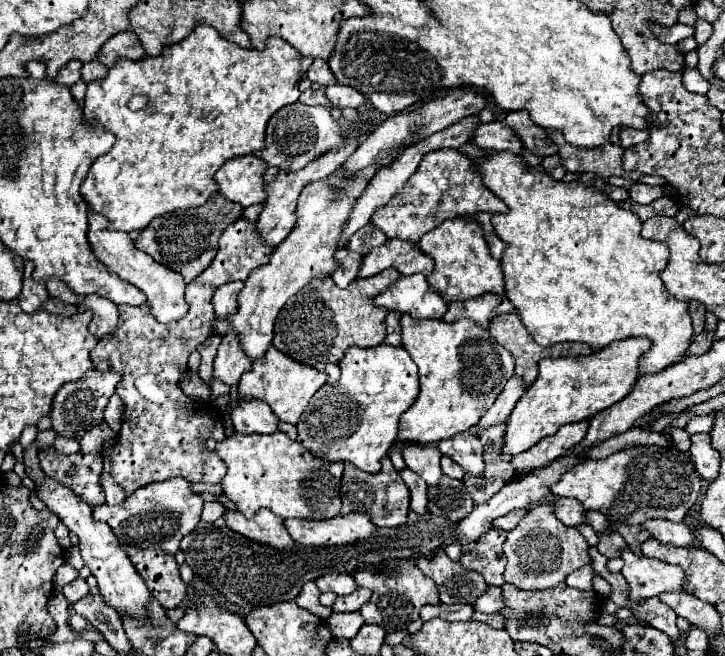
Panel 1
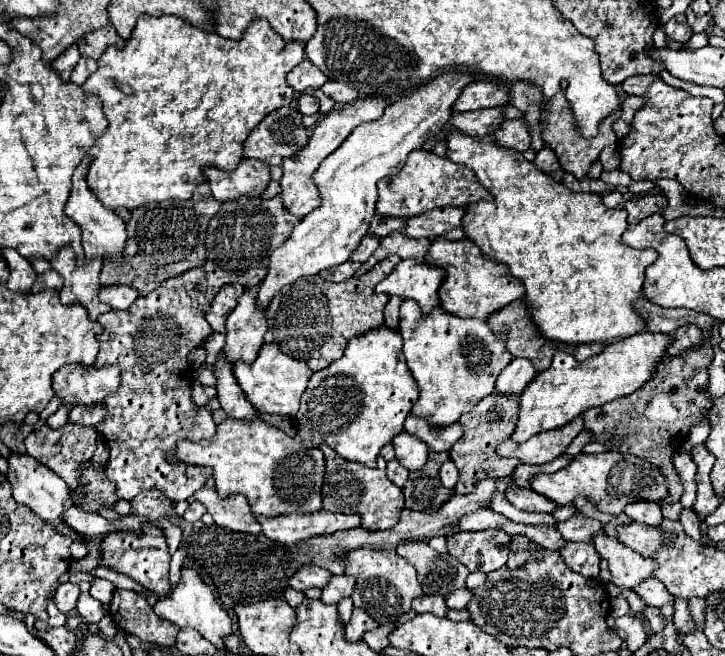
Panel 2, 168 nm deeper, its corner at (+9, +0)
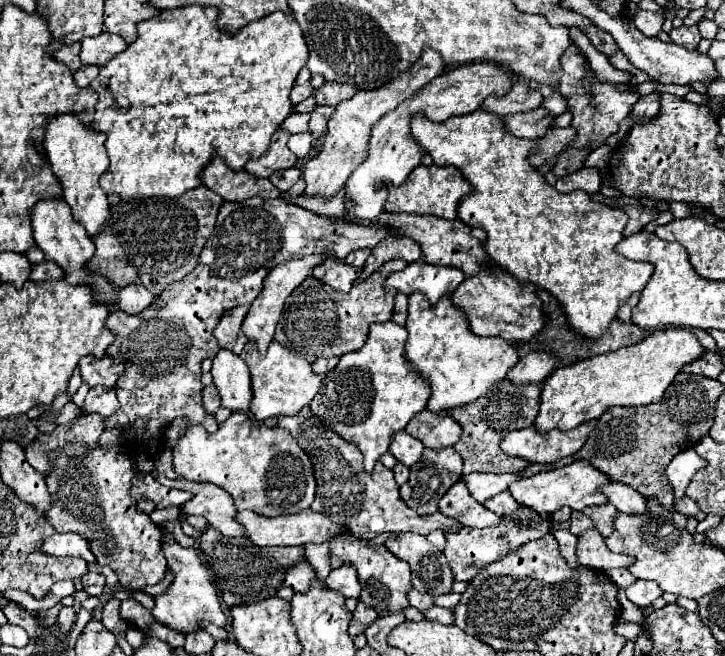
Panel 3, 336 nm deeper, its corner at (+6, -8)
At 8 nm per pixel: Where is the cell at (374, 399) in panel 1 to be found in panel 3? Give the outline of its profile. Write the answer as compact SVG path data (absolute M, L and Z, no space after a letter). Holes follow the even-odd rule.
M393 320L371 324L365 346L339 358L339 364L325 374L323 384L311 402L313 414L319 416L327 428L361 450L367 472L371 472L379 456L387 452L391 436L403 430L417 412L425 410L431 396L429 382L413 370L413 364L405 356L405 342L405 326L399 326Z

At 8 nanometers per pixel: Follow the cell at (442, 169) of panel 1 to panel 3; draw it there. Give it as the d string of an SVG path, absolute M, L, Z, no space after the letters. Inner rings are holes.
M417 166L401 186L385 186L389 196L383 204L385 212L409 212L409 214L431 214L445 220L457 218L459 200L469 194L469 182L459 174L455 166Z

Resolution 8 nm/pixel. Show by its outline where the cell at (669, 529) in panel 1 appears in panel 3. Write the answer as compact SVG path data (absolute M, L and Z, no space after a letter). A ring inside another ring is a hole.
M607 482L605 486L601 486L601 492L607 496L607 500L625 514L647 514L647 506L645 506L645 498L641 494L637 494L637 490L633 490L631 486L625 486L621 482Z

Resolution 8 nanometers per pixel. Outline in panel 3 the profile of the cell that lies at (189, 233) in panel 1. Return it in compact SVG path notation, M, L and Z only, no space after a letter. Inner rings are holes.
M205 186L193 188L179 198L119 200L117 206L109 208L109 222L93 236L95 256L89 260L89 268L101 272L119 288L141 284L153 294L161 294L165 286L185 278L197 266L205 242L215 230L221 204L223 198Z

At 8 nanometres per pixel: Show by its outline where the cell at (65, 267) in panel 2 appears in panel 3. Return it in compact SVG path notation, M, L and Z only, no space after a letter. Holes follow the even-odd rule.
M45 198L41 202L37 202L37 206L33 206L31 210L31 222L33 222L33 238L37 242L37 246L45 252L45 258L55 260L63 270L65 270L65 280L73 282L73 284L87 284L93 290L95 300L99 302L115 302L115 288L101 276L95 272L89 272L85 268L85 262L93 256L95 252L95 244L93 240L87 236L87 230L73 220L71 216L71 208L63 198Z

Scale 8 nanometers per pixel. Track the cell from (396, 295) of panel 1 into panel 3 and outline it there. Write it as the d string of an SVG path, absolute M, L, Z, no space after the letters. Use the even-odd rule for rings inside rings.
M413 262L401 272L393 272L385 280L385 288L395 288L405 294L413 294L421 290L431 304L435 304L441 296L453 294L457 286L465 280L461 270L453 270L447 266L429 266L425 262Z

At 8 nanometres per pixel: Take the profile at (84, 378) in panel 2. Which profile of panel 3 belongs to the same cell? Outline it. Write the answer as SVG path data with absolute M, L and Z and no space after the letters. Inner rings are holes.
M93 354L81 358L79 368L81 368L83 382L89 384L91 388L95 388L99 384L103 384L107 388L113 388L117 378L121 376L121 370L123 370L119 358L113 358L113 356L93 358Z

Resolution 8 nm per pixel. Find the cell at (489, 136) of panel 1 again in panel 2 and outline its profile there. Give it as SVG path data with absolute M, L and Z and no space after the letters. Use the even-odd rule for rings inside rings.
M504 120L502 126L498 126L498 130L492 132L492 140L502 148L510 148L518 152L530 148L530 134L522 120Z

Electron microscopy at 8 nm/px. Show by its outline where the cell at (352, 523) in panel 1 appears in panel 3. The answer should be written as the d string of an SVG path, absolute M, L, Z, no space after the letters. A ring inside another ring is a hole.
M311 508L303 510L303 512L297 512L297 514L275 516L275 518L267 518L267 516L261 516L261 514L245 510L245 512L237 512L235 518L245 528L245 536L255 546L301 546L301 544L307 544L307 542L321 544L321 542L327 542L333 534L337 534L337 532L343 530L333 520L329 520L323 514L313 512Z

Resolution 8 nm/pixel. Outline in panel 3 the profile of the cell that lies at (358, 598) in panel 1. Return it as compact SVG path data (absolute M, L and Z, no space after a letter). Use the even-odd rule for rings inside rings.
M345 564L331 570L325 584L331 590L343 592L345 598L359 598L359 592L361 592L361 584L357 580L357 570L353 570L353 566L345 566Z

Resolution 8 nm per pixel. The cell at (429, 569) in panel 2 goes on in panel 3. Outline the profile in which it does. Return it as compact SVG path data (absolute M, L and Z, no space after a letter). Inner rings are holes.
M407 532L397 538L389 538L385 546L389 552L411 566L413 588L423 590L431 596L447 594L451 590L453 576L449 562L439 550L433 550L433 546L429 546L429 540L425 536Z

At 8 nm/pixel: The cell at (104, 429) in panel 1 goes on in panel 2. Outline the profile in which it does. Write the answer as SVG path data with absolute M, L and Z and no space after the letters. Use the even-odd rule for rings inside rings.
M94 404L92 408L74 406L72 414L68 416L70 422L80 426L92 426L92 428L96 428L104 418L106 418L106 410L102 410L102 404Z

